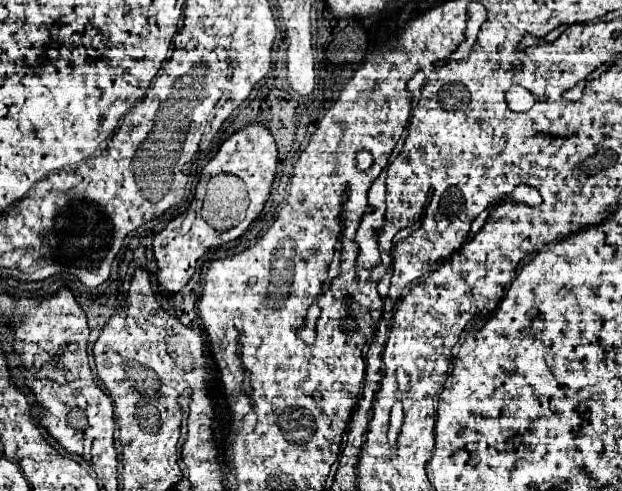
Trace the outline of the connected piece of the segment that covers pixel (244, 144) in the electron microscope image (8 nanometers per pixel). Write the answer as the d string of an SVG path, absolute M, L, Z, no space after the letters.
M252 122L252 124L244 126L242 130L234 132L220 146L218 154L202 169L202 175L212 177L222 174L222 172L228 172L228 174L236 174L238 178L242 178L246 182L246 190L249 195L248 216L254 214L254 218L256 218L271 190L276 172L276 162L278 162L278 150L276 150L276 140L274 140L272 132L262 122Z

